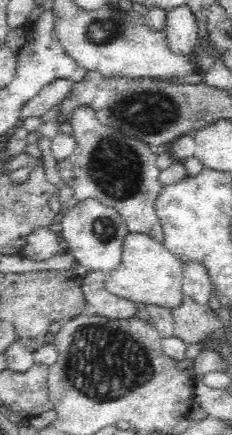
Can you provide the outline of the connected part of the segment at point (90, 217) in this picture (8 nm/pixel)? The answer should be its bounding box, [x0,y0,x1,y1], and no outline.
[62,199,130,275]

